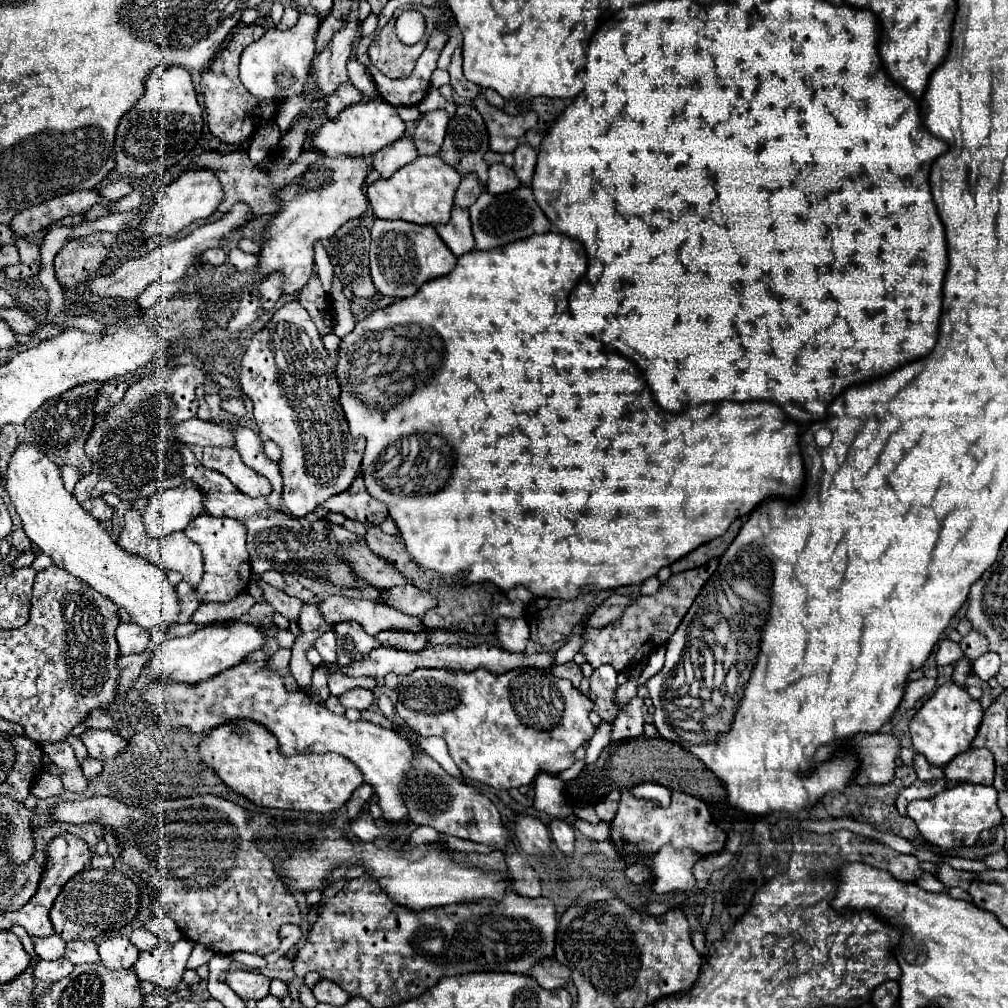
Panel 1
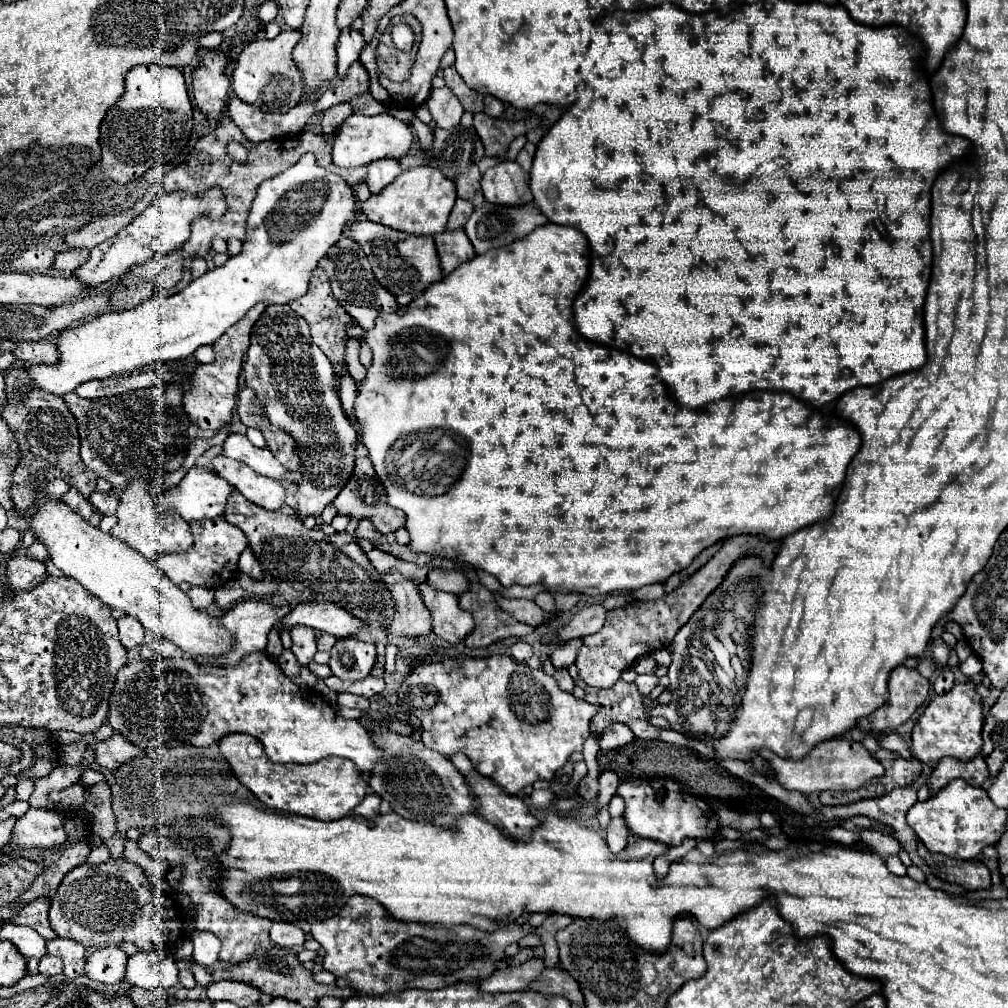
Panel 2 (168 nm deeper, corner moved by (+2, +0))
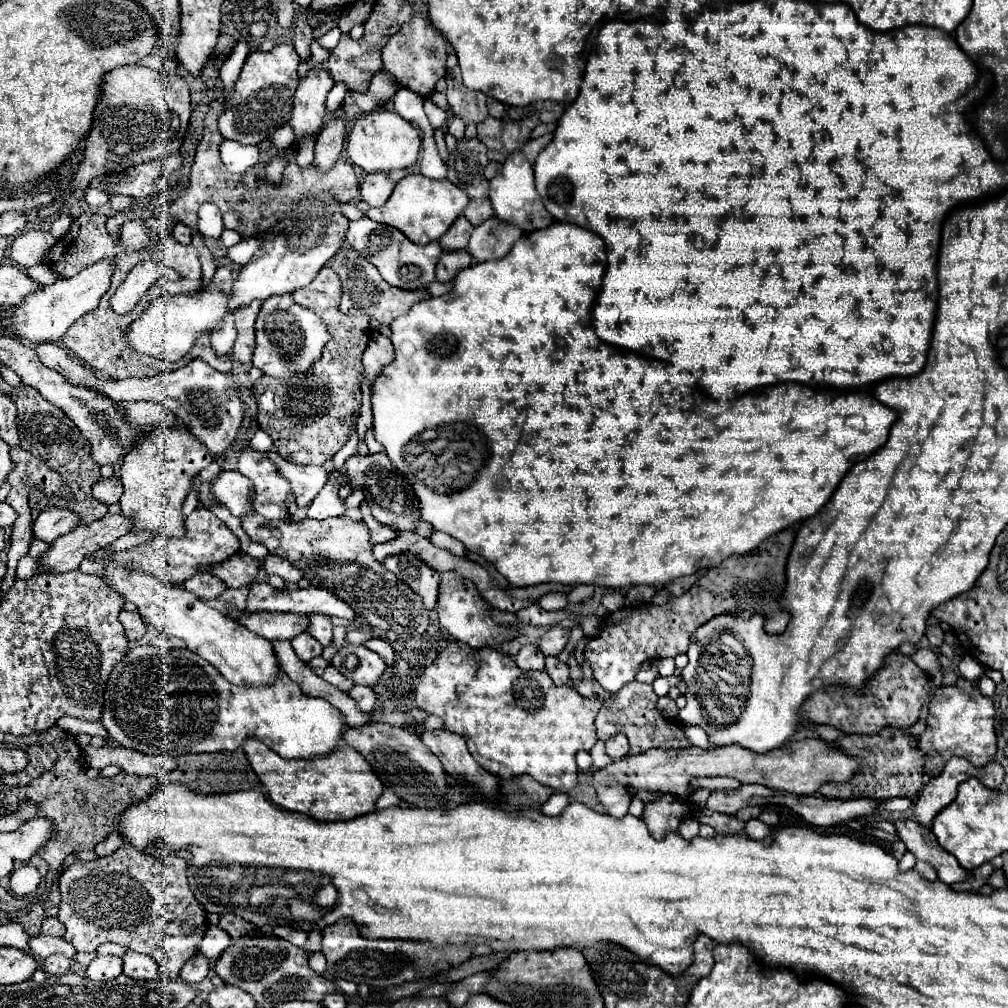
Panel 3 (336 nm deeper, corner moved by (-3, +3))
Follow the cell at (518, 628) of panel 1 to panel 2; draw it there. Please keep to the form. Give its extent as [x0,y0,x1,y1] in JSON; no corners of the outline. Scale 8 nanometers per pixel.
[511,640,533,662]

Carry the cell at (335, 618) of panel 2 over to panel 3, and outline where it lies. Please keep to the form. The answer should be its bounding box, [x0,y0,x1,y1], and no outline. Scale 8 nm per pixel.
[234,613,308,641]

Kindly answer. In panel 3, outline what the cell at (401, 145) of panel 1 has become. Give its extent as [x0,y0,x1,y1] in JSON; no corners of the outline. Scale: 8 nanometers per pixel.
[360,173,394,207]

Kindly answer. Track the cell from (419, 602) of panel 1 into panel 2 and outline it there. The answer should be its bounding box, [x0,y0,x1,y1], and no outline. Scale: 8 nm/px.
[419,584,475,644]

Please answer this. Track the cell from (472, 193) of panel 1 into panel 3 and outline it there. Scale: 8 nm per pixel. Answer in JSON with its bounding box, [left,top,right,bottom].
[438,217,474,251]

